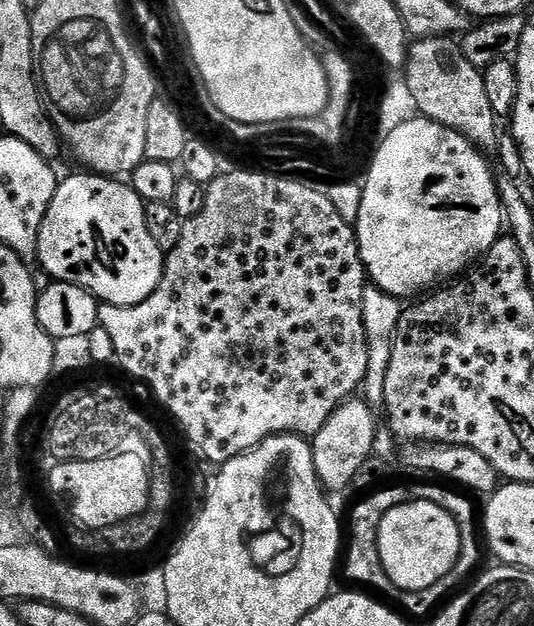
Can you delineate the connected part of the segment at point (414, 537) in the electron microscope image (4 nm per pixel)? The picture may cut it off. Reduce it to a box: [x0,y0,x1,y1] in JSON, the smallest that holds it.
[376,500,460,592]

